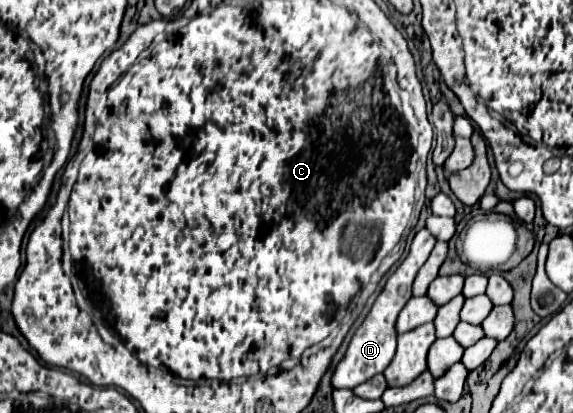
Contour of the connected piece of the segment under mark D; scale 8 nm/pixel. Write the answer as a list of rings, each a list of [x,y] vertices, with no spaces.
[[[422,229],[414,235],[414,241],[410,245],[410,251],[406,255],[406,259],[398,265],[398,269],[388,277],[384,289],[380,291],[380,295],[376,297],[374,305],[370,307],[368,315],[364,317],[362,325],[356,329],[354,337],[348,343],[348,349],[342,357],[342,361],[336,365],[334,373],[332,373],[332,387],[334,389],[354,389],[356,385],[368,381],[370,377],[374,377],[376,373],[382,373],[388,363],[394,357],[396,351],[396,317],[400,313],[400,309],[406,305],[406,301],[412,297],[412,281],[416,277],[416,271],[424,265],[424,261],[428,259],[432,247],[434,247],[436,239],[432,237],[430,231]]]

